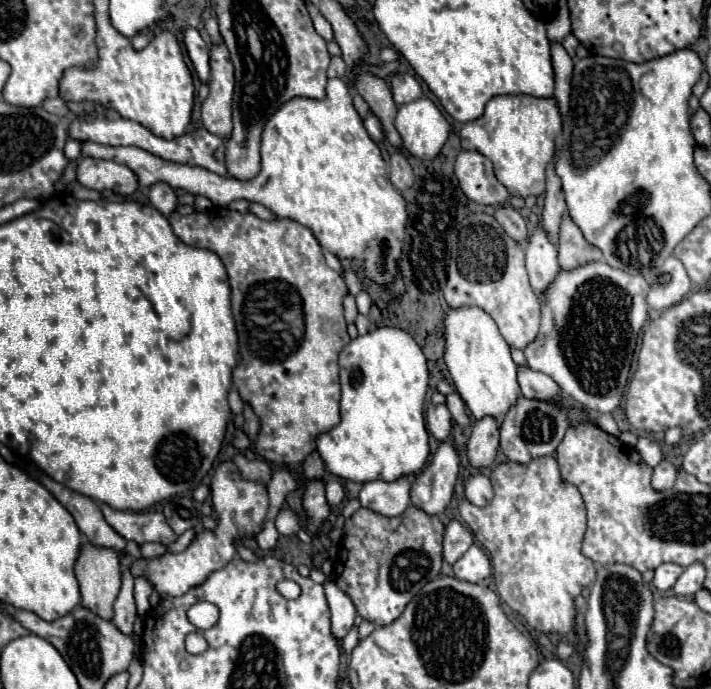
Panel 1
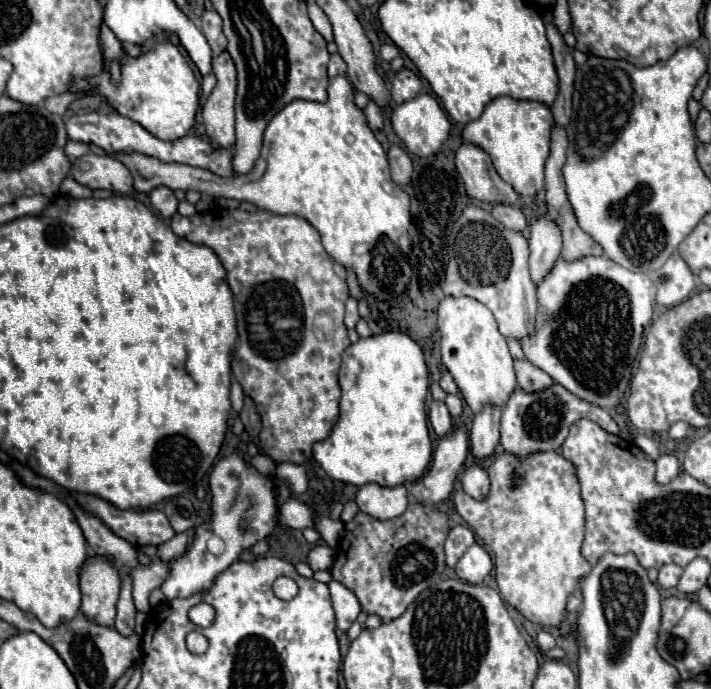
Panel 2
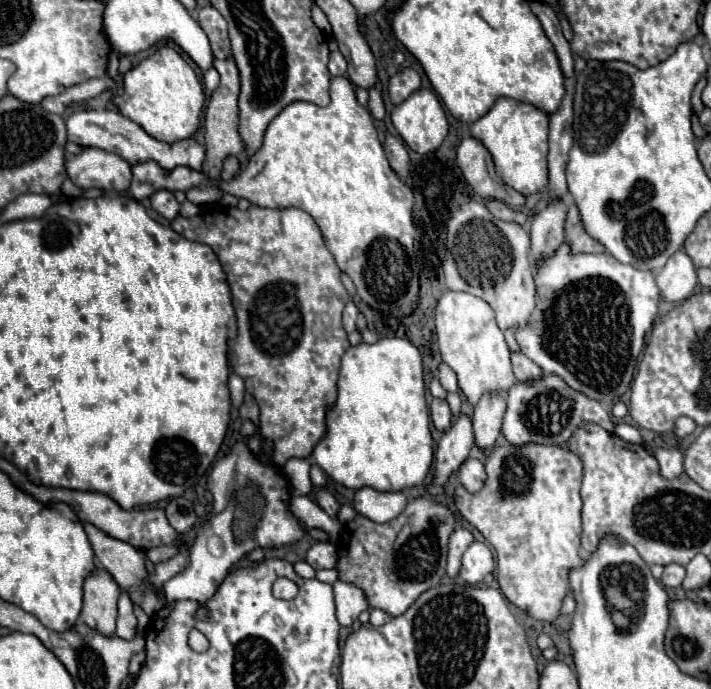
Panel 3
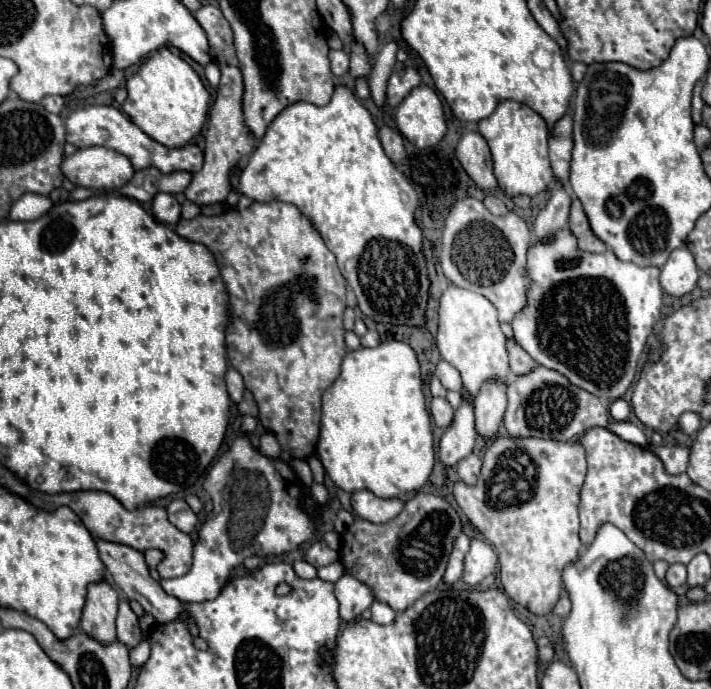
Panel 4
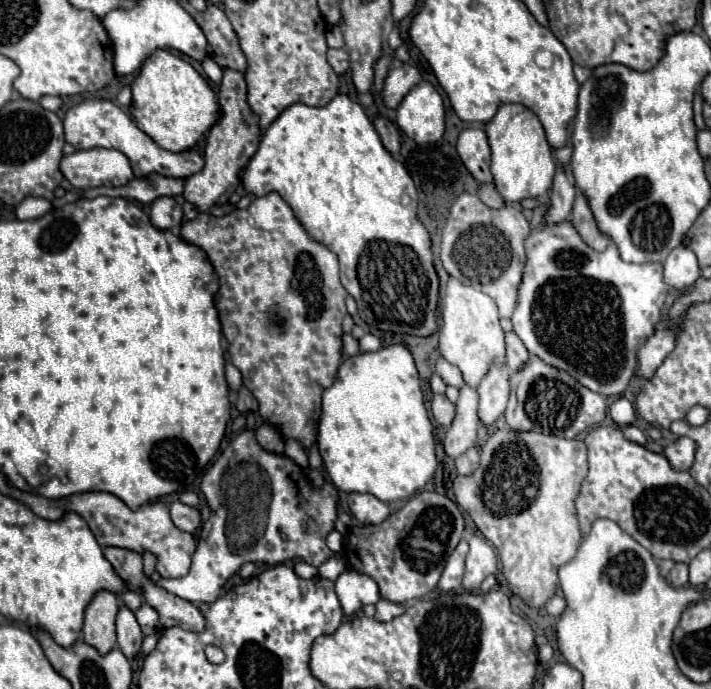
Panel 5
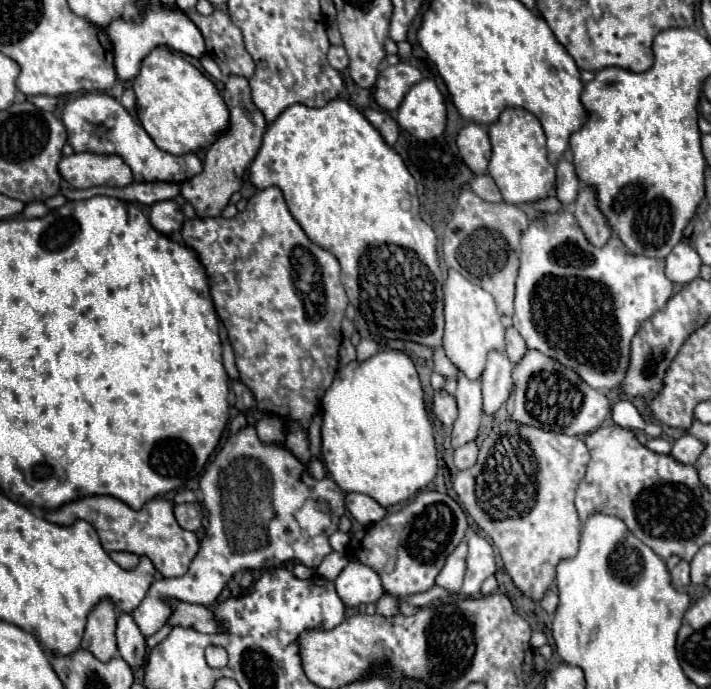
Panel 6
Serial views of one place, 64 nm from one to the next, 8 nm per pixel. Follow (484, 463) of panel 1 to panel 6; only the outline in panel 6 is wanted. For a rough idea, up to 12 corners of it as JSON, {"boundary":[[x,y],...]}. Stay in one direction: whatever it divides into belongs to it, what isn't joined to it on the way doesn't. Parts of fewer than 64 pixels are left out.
{"boundary":[[490,352],[482,374],[482,410],[494,416],[512,390],[512,364]]}

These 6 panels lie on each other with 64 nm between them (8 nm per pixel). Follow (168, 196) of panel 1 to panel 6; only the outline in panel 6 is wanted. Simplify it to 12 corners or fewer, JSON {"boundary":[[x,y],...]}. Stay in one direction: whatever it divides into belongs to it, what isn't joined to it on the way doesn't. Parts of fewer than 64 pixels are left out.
{"boundary":[[174,200],[152,204],[150,222],[168,236],[182,228]]}

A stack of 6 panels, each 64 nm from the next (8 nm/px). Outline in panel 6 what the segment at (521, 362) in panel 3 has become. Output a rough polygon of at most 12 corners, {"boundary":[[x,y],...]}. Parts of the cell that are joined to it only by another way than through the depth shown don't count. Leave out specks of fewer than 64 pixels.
{"boundary":[[506,328],[506,356],[518,364],[528,348],[514,328]]}

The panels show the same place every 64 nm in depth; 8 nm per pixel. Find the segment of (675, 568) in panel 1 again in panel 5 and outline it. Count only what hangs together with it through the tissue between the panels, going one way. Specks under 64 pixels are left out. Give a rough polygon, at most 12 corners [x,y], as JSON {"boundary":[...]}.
{"boundary":[[674,564],[668,580],[674,588],[688,584],[688,566]]}

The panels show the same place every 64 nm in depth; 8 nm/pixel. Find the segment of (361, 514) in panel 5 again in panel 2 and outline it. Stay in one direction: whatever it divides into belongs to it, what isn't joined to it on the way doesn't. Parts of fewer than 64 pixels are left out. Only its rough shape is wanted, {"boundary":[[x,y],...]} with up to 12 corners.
{"boundary":[[364,484],[356,504],[372,518],[390,520],[408,506],[404,484]]}

